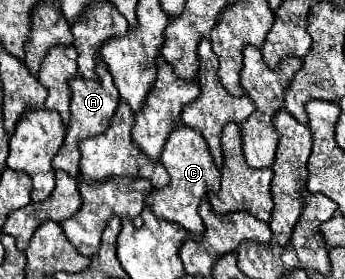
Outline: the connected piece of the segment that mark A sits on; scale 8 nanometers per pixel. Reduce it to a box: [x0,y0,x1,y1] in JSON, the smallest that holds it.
[52,59,120,177]

